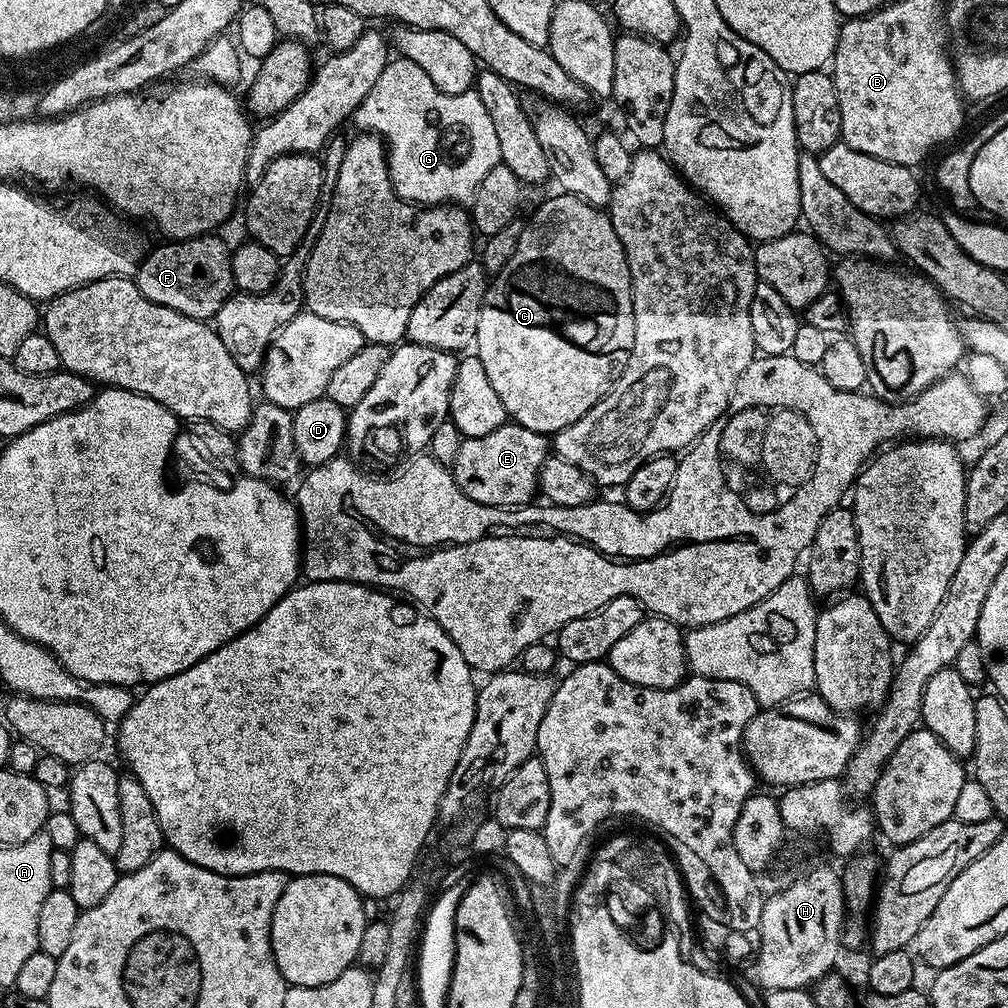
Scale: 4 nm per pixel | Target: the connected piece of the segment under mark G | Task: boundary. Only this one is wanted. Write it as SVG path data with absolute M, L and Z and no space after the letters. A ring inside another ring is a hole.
M392 58L389 59L388 65L384 67L382 70L382 74L378 74L378 82L374 82L374 87L370 89L370 94L366 94L366 98L363 100L361 104L356 107L356 115L354 117L354 124L357 124L357 129L363 130L368 134L375 134L380 137L381 140L384 141L386 145L386 151L388 154L388 173L390 174L390 178L392 179L392 187L395 188L397 196L400 197L401 200L405 202L411 202L416 206L468 206L471 205L472 199L474 198L474 194L478 190L478 186L482 182L482 178L486 178L486 174L490 174L490 170L494 170L494 166L498 166L500 164L500 151L498 150L498 134L494 131L494 121L490 118L490 110L486 110L486 106L482 106L482 98L479 94L477 94L474 90L471 90L462 94L454 94L451 96L450 94L443 93L442 90L438 90L434 86L434 82L430 80L423 72L422 67L416 65L414 62L403 59L403 58Z

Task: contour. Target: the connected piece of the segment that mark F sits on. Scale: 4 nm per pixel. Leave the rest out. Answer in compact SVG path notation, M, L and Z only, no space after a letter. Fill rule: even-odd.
M218 234L194 236L188 240L167 241L141 259L134 279L144 297L168 309L178 310L195 320L209 321L233 295L231 249Z

